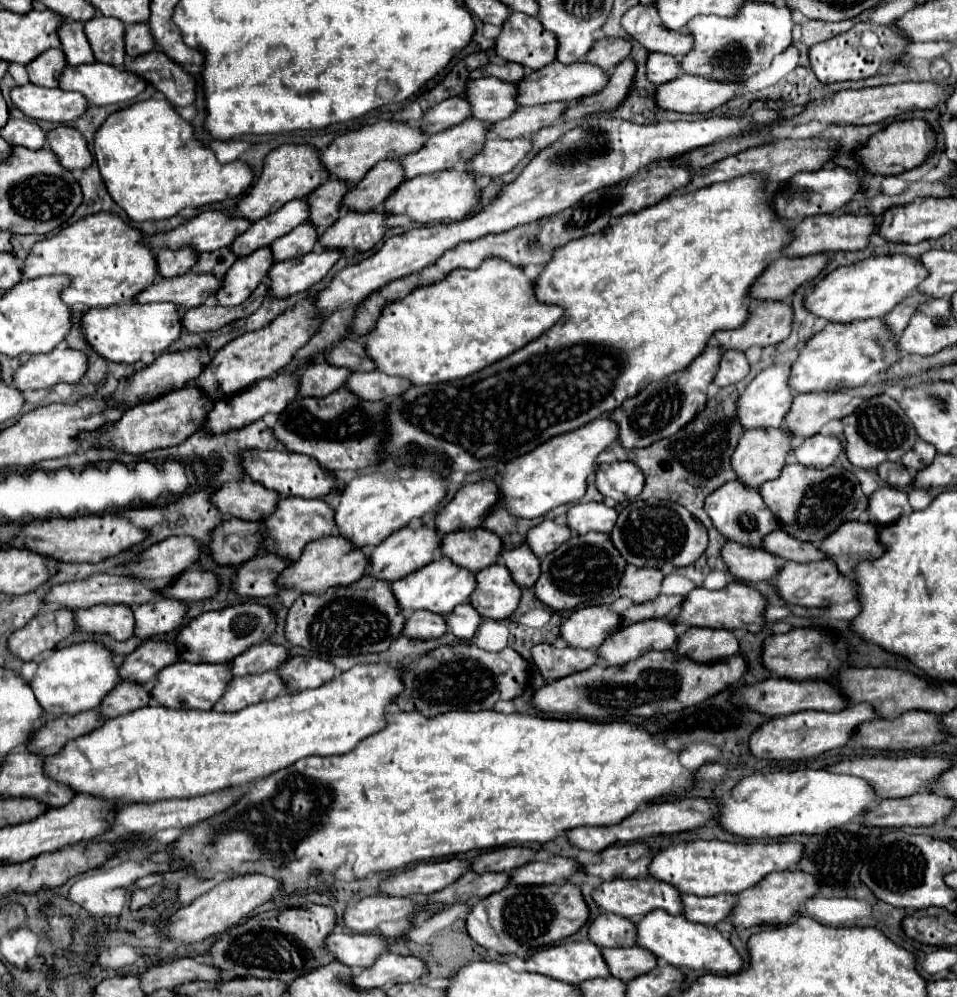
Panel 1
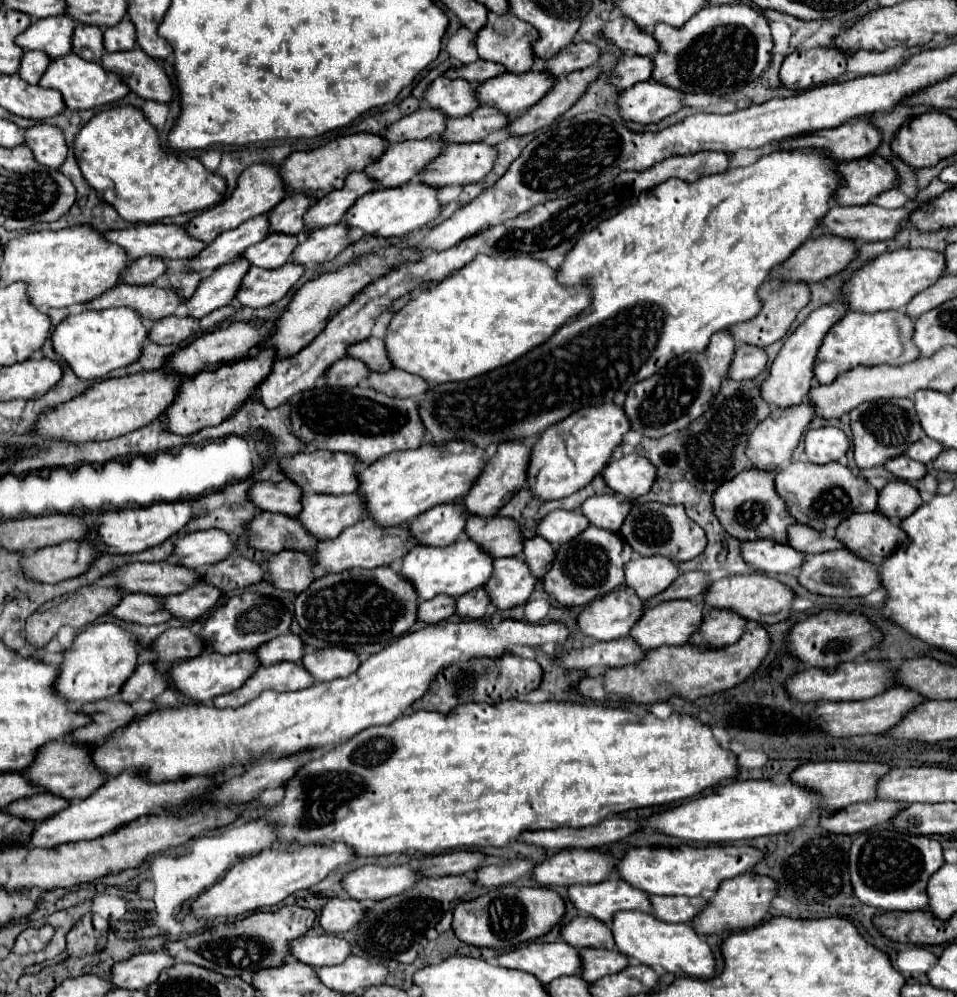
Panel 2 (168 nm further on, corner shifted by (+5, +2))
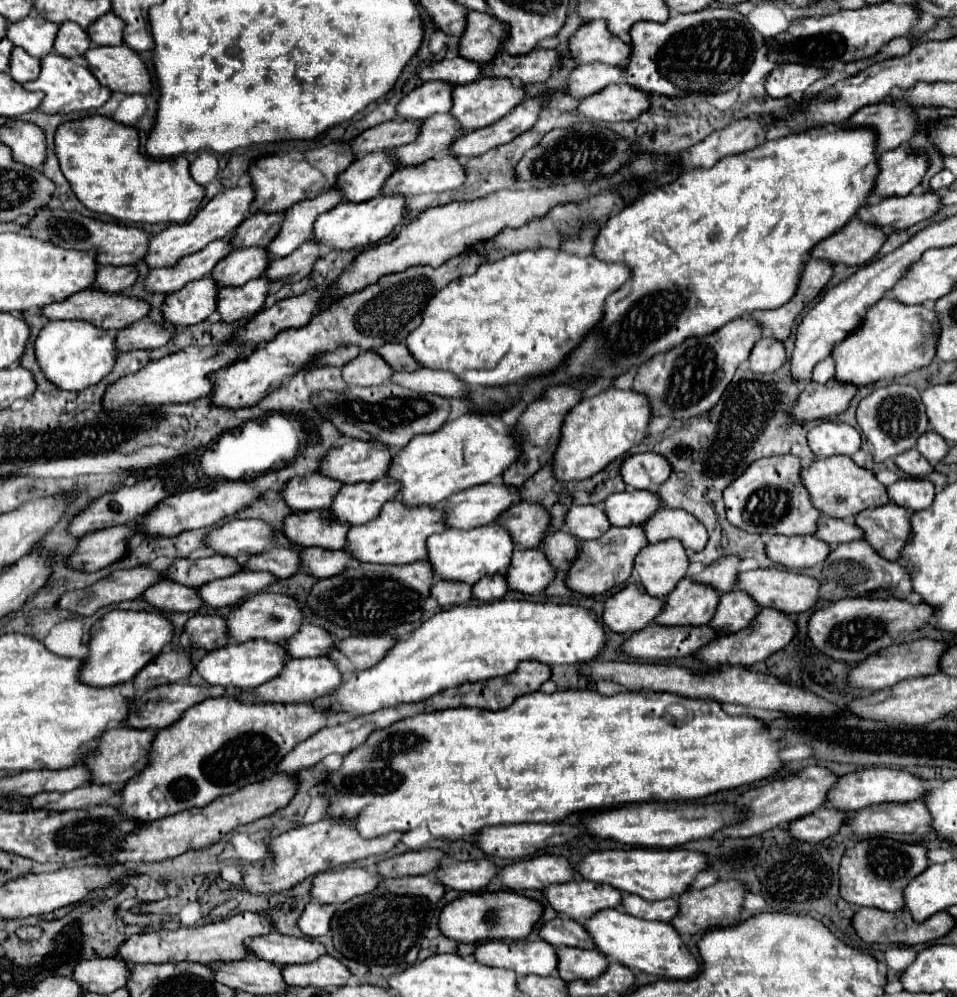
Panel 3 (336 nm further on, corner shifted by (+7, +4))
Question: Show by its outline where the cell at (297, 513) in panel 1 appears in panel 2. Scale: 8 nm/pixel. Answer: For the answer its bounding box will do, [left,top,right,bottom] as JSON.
[296,494,366,540]

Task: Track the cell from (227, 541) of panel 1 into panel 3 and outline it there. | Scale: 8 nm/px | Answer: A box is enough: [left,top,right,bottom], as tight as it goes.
[284,512,348,550]

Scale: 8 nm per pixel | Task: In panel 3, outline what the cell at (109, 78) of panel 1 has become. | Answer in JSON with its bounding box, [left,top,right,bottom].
[24,52,112,114]

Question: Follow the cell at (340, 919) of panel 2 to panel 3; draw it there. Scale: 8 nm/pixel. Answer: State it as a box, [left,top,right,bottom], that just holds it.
[298,902,336,938]

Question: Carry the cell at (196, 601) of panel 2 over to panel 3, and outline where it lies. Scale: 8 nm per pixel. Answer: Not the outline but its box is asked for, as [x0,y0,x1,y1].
[198,572,276,608]

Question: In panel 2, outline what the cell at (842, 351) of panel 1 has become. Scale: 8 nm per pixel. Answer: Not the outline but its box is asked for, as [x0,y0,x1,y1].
[814,310,920,384]

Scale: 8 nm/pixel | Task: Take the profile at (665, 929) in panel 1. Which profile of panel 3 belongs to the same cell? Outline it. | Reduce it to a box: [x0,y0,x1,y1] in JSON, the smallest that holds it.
[586,910,700,978]

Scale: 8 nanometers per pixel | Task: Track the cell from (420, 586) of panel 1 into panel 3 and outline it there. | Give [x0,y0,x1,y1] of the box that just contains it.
[426,524,514,586]

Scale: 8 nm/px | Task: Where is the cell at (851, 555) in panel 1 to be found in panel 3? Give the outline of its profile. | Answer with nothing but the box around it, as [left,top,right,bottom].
[856,504,910,560]

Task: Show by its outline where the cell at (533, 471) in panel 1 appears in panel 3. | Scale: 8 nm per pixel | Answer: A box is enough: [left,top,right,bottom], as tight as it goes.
[552,388,650,482]

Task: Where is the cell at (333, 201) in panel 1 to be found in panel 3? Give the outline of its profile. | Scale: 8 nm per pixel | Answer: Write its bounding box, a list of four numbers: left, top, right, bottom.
[232,212,284,248]

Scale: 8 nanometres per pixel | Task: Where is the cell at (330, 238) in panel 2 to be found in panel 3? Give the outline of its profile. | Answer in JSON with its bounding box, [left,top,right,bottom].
[266,240,320,282]

